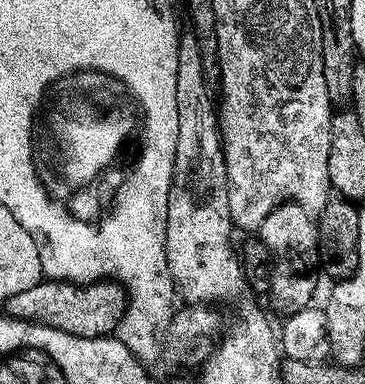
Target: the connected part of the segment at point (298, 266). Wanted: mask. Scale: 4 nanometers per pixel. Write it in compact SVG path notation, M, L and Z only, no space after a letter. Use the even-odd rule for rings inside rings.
M283 202L262 220L258 236L272 253L272 284L270 299L281 316L289 316L313 305L316 281L322 278L320 269L320 231L313 215L296 202Z

